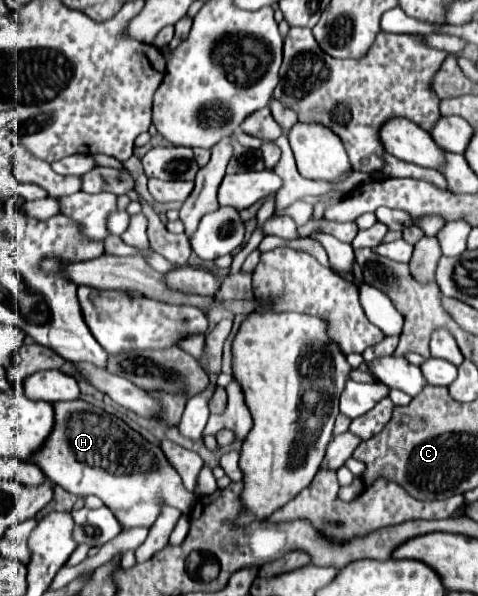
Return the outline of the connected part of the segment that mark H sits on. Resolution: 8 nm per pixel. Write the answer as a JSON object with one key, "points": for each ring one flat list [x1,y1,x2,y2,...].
{"points":[[82,399,58,401,54,403,54,411,56,425,48,443,36,451,36,465,56,485,78,497,100,497,124,529,152,527,162,503,182,513,190,511,196,497,184,489,180,475,160,447,148,443,118,417]]}

